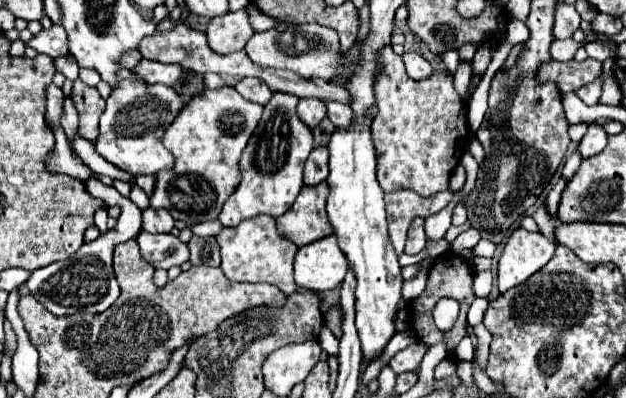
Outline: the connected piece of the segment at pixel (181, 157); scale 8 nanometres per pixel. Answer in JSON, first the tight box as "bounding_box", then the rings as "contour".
{"bounding_box":[150,87,262,225],"contour":[[[232,87],[206,89],[200,97],[190,99],[164,133],[164,147],[174,155],[174,165],[156,177],[150,207],[166,209],[188,225],[218,219],[224,201],[240,183],[238,161],[262,111],[262,105],[248,103]]]}

